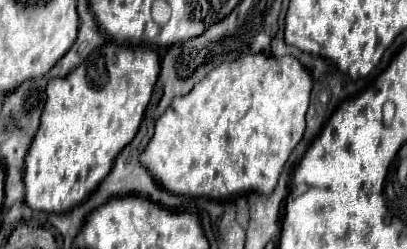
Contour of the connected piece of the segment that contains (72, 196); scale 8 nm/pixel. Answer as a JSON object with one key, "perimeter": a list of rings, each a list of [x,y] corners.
{"perimeter":[[[106,43],[92,51],[70,75],[50,79],[42,121],[26,155],[28,207],[66,213],[98,187],[110,173],[116,155],[134,139],[158,73],[160,59],[150,47]]]}

